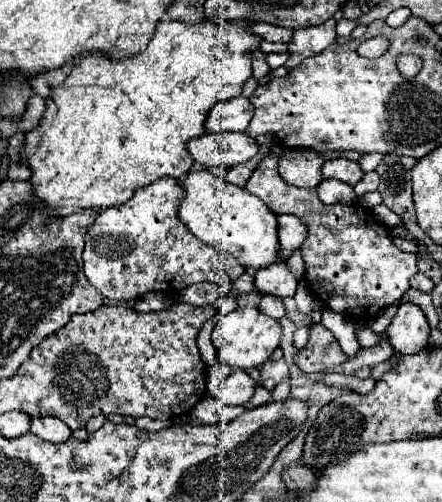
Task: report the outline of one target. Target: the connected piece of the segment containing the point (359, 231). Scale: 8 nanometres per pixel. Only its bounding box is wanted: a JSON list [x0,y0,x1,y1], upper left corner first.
[247,153,417,321]

